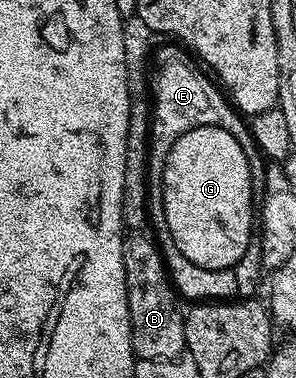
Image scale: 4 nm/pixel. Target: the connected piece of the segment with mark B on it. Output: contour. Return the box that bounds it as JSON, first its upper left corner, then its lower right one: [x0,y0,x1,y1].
[123,234,186,360]

